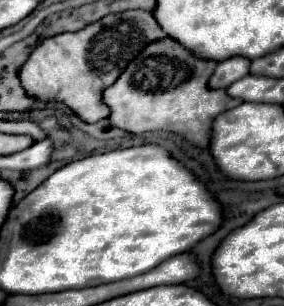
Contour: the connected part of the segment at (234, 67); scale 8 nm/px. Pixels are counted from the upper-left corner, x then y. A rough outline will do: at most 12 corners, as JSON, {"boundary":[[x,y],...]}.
{"boundary":[[249,58],[221,60],[209,80],[211,88],[227,88],[249,74]]}

